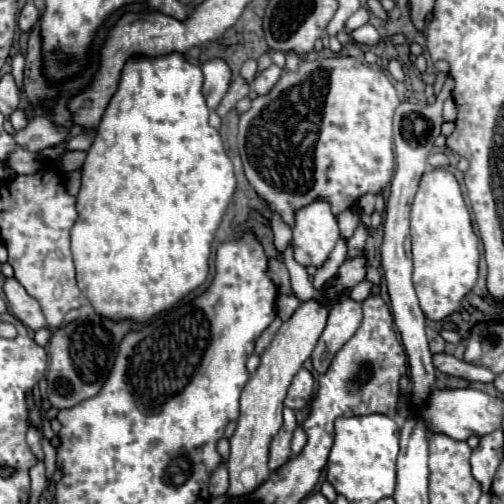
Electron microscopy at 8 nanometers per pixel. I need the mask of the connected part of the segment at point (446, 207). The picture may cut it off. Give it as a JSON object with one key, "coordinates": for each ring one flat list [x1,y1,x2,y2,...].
{"coordinates":[[427,170,421,178,417,196,411,204,411,240,413,240,413,284,421,310,429,320,451,316,461,300,477,282,479,242,471,226,471,214,461,196,459,184,449,170]]}

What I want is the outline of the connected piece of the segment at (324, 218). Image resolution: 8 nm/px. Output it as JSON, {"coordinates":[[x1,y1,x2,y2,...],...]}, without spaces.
{"coordinates":[[313,202,295,212,293,252,301,266,323,266,339,240,339,226,327,202]]}

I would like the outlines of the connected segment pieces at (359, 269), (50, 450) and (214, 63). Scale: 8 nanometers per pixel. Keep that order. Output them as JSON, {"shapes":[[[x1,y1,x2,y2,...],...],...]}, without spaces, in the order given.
{"shapes":[[[365,256,345,260,343,266,339,268,339,274,333,282,333,286,327,290,327,298,331,302,339,300,339,294,345,290,351,290,355,284,365,280]],[[42,438,42,447,44,451,44,463,47,471,47,483,49,485,52,474,56,470,56,448,54,448,45,438]],[[209,60,201,66,203,70,203,96,207,100,207,106,211,110,217,108,217,104,221,102,221,98,225,96,227,88,229,88,229,78,231,78,231,70,223,60]]]}

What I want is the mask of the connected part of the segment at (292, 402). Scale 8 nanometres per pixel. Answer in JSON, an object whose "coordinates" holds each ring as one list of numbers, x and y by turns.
{"coordinates":[[301,368,295,374,295,378,293,378,293,382,291,382,289,390,287,390,285,406,293,408,293,410,305,408,311,402,311,398,313,398,313,390,315,390,315,378,313,378,313,374,309,370]]}

